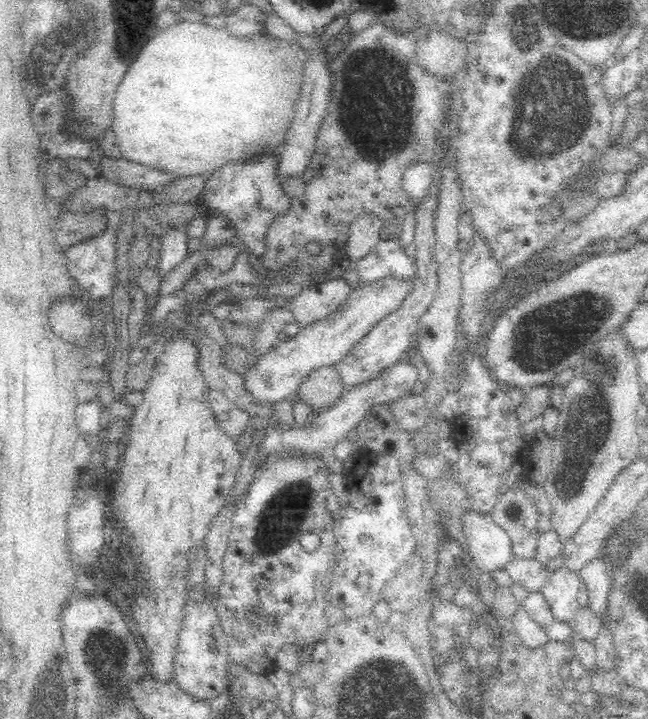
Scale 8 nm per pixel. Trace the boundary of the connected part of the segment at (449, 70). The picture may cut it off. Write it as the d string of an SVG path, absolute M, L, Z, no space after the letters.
M424 23L412 26L415 38L415 59L426 74L453 78L465 68L466 46L451 36L424 30Z

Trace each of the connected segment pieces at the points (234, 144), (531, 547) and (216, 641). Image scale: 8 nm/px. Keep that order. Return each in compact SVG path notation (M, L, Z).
M193 15L181 17L166 17L153 30L152 36L142 43L133 53L132 62L128 64L122 73L118 84L115 86L112 97L112 136L116 142L116 150L120 151L124 160L140 166L148 166L162 171L174 173L178 177L208 173L212 174L220 166L224 166L228 160L254 158L261 154L266 148L280 148L285 137L285 130L288 128L293 117L293 106L297 101L301 89L300 64L302 50L297 49L294 44L279 40L271 40L267 36L262 38L238 38L230 35L219 23L214 20L196 20Z
M516 487L509 488L493 506L491 516L496 524L504 528L510 535L516 557L525 559L534 559L536 557L536 548L538 548L541 531L537 526L539 513L534 502L524 490Z
M192 586L190 604L186 608L187 616L180 630L180 640L176 646L175 675L173 680L181 691L195 700L208 702L218 696L227 686L227 640L220 630L220 621L215 613L203 601L203 589Z

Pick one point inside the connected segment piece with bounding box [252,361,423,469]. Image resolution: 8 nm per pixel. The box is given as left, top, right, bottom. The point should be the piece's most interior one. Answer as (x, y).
(317, 439)

